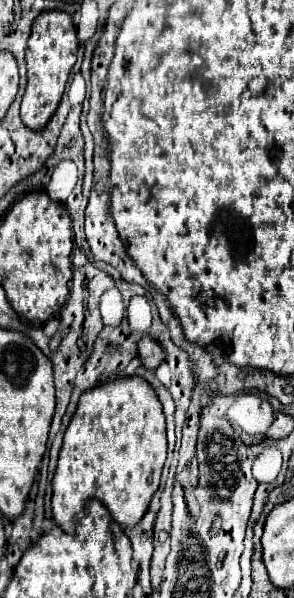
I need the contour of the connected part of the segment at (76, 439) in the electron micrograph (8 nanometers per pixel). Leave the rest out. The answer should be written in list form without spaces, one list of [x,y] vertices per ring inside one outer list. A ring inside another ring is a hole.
[[[120,377],[84,391],[64,433],[58,467],[52,479],[54,521],[72,535],[82,519],[84,503],[98,499],[122,527],[138,523],[158,489],[164,461],[164,411],[156,391],[144,377]]]

